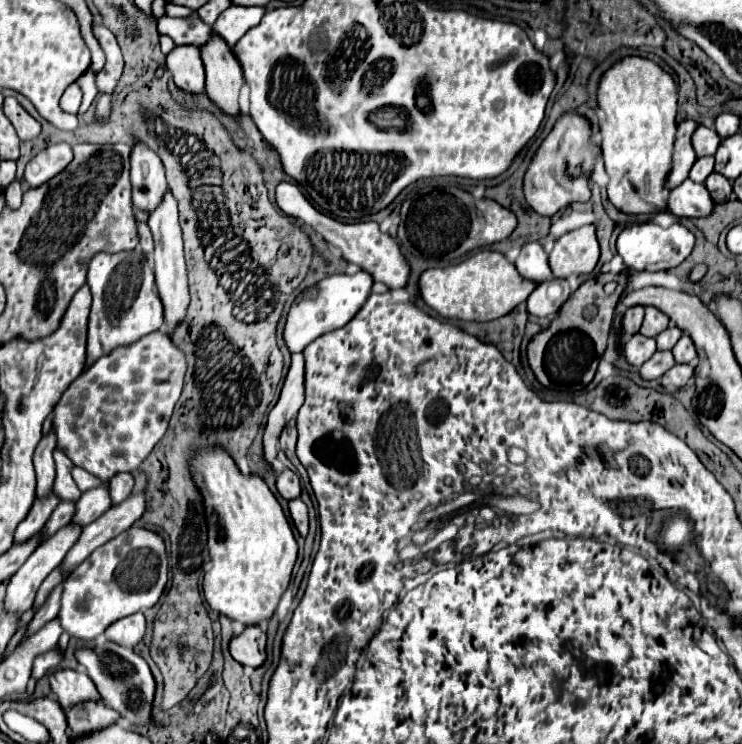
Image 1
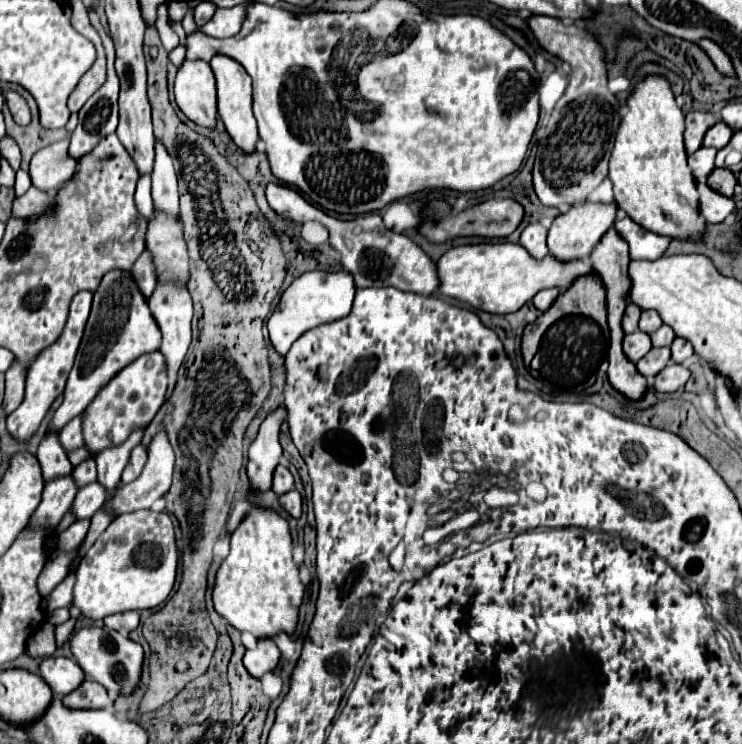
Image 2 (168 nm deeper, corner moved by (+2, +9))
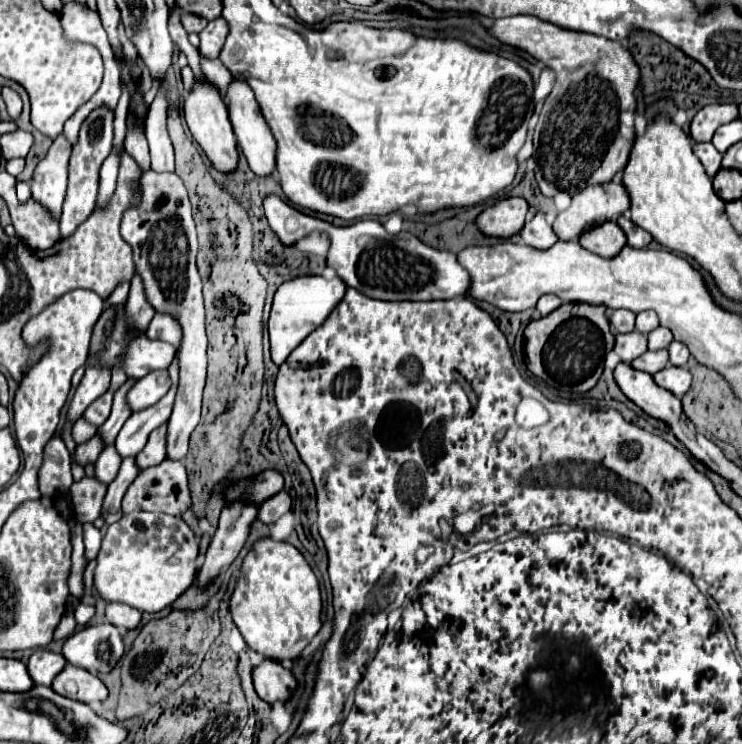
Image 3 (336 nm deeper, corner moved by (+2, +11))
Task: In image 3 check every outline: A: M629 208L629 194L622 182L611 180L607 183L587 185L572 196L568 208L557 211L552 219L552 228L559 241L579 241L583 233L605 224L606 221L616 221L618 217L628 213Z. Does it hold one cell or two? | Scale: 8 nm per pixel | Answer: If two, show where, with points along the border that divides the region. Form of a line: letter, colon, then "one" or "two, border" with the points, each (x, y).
A: one

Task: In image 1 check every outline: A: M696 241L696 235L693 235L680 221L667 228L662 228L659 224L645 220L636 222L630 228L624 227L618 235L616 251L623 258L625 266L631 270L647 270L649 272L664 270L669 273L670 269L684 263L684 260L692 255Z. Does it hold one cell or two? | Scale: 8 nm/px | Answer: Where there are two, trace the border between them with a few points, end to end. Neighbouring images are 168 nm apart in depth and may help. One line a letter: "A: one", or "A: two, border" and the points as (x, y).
A: one

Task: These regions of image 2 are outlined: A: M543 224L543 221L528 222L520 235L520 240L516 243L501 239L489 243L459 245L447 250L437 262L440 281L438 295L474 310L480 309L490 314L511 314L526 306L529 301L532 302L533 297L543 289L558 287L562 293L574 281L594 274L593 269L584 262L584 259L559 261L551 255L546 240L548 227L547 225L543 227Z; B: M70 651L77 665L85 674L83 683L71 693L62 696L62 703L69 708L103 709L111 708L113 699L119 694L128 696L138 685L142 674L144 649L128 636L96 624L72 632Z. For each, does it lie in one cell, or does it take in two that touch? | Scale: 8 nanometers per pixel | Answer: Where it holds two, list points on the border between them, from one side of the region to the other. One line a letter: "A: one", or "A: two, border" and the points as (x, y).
A: two, border (517, 242), (536, 258), (540, 259), (547, 253), (549, 254)
B: two, border (85, 676), (98, 682), (112, 699)

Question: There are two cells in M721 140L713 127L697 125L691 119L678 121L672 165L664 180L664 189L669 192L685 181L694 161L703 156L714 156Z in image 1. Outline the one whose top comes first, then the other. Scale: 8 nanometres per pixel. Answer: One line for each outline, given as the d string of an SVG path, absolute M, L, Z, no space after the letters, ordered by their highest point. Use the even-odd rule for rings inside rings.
M691 119L678 121L672 155L672 165L664 180L664 189L669 192L688 178L691 167L697 160L691 138L697 124Z
M698 125L697 129L694 129L691 138L691 145L693 145L696 158L714 156L721 140L722 138L717 135L713 127Z

